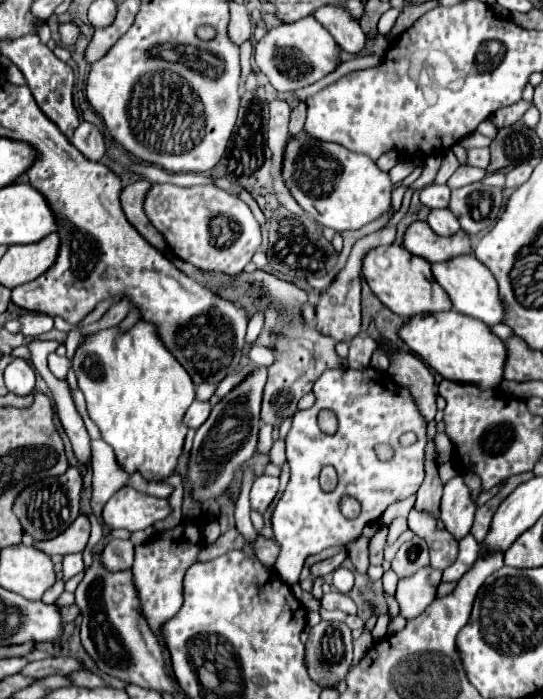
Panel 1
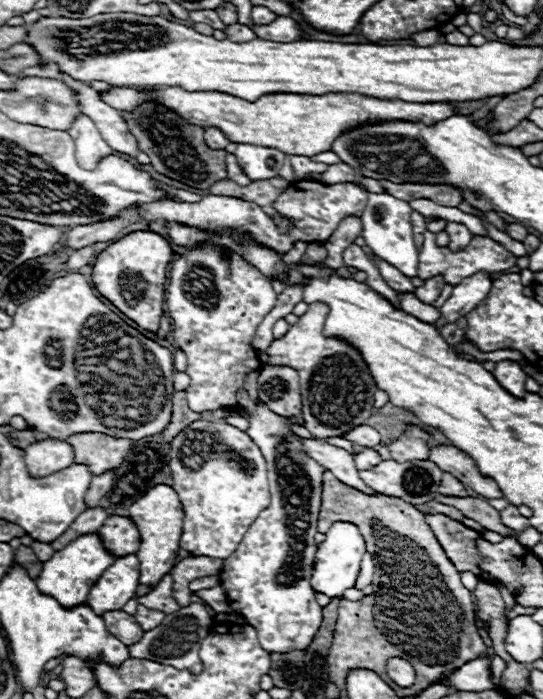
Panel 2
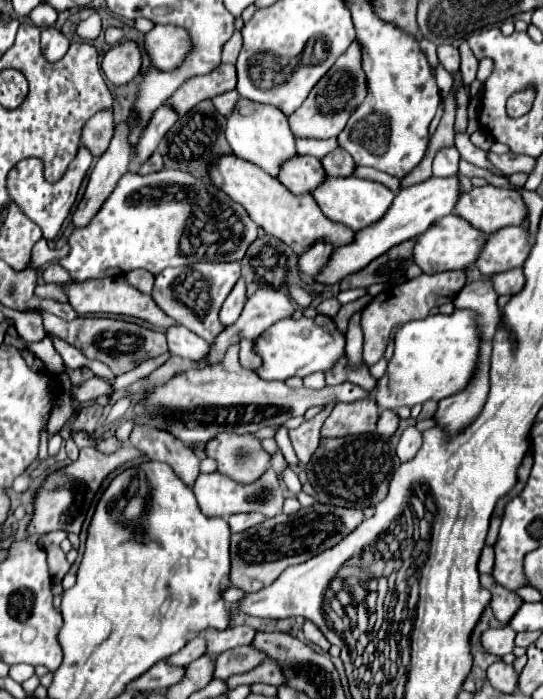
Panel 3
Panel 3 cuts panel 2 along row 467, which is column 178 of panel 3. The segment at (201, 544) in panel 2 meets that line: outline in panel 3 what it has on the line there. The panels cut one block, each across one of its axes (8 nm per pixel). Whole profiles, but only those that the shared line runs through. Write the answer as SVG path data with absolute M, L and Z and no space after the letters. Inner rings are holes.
M160 170L160 172L154 172L154 174L134 174L134 172L126 172L116 190L108 196L108 200L104 202L104 206L98 210L98 214L92 218L92 222L84 228L74 228L74 232L70 234L68 238L68 246L70 246L70 254L64 256L60 260L60 266L64 266L64 270L68 270L70 278L76 280L76 282L82 282L82 280L88 280L88 278L108 278L108 276L124 276L128 274L130 270L136 270L136 268L144 268L152 274L160 274L164 268L168 266L188 266L188 264L196 264L196 262L234 262L234 260L242 260L244 254L246 254L246 248L250 246L250 242L258 236L258 226L250 220L250 216L246 214L246 210L236 204L232 198L228 198L228 194L224 194L220 188L212 186L212 184L206 184L198 178L194 178L192 174L188 172L180 172L180 170Z

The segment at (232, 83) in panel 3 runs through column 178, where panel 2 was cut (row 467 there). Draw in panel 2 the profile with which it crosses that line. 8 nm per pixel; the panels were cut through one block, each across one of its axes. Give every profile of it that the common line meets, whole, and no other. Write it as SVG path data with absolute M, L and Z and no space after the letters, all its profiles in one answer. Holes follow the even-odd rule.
M102 432L72 434L66 440L74 446L74 462L86 464L88 470L96 476L116 468L132 448L132 440L112 438Z

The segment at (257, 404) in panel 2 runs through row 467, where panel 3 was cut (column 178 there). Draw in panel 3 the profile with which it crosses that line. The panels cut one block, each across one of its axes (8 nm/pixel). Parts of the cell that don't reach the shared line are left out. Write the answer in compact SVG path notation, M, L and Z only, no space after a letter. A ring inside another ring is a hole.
M196 262L196 266L166 268L156 276L152 298L170 318L212 344L214 338L224 330L218 322L218 312L238 278L240 262Z

